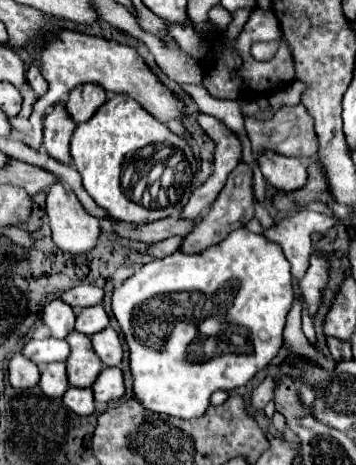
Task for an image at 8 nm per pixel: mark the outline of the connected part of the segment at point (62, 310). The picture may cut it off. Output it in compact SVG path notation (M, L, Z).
M54 299L42 311L42 321L48 325L50 335L56 339L64 339L68 333L74 331L74 311L62 299Z

